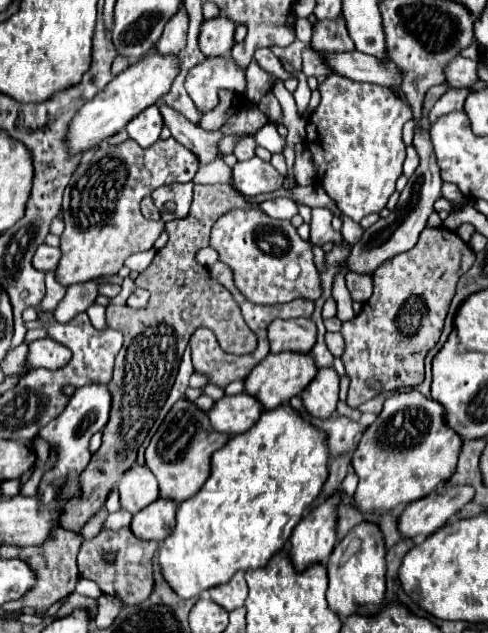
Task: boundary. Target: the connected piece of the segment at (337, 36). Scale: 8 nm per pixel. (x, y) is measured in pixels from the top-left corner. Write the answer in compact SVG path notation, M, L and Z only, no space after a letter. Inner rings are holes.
M344 19L338 21L316 21L314 23L314 37L312 37L312 49L326 51L326 53L342 53L352 51L354 43L348 37L348 29Z

